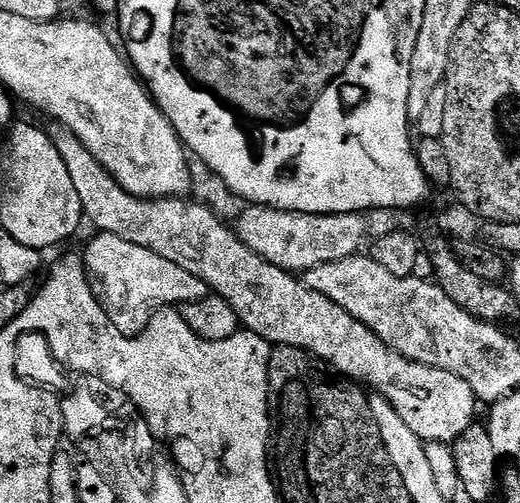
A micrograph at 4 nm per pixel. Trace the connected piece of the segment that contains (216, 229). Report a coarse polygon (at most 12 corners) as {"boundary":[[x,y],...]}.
{"boundary":[[59,123],[85,218],[198,275],[247,332],[386,398],[425,443],[466,379],[394,352],[206,206],[130,195]]}

